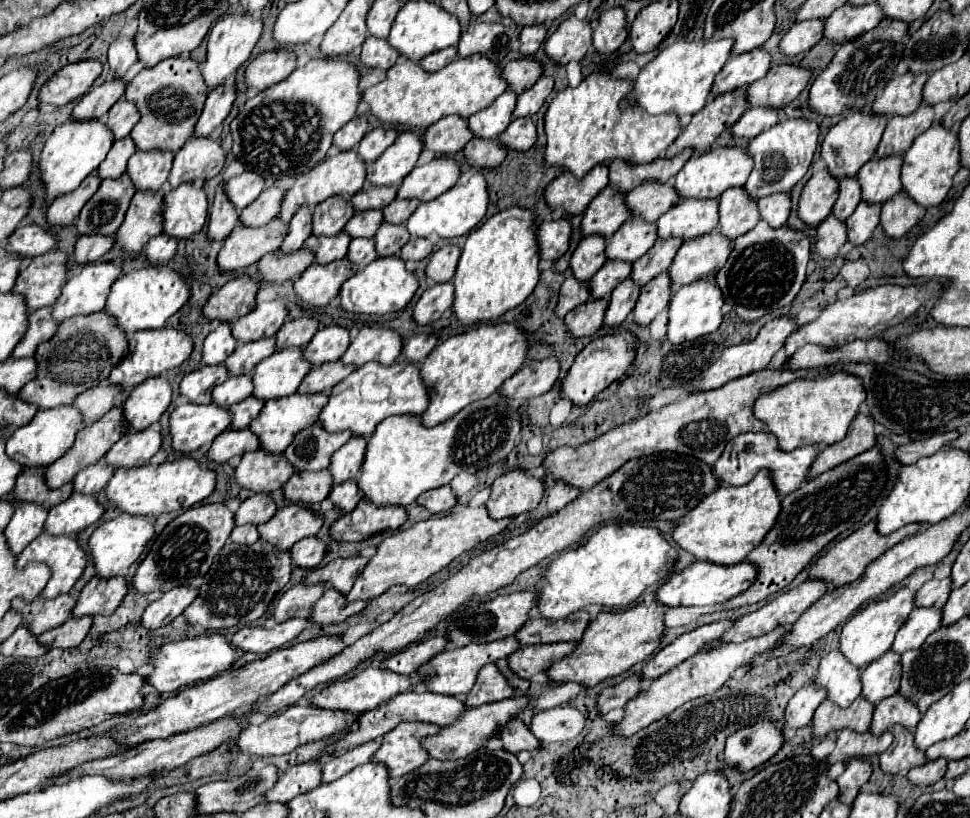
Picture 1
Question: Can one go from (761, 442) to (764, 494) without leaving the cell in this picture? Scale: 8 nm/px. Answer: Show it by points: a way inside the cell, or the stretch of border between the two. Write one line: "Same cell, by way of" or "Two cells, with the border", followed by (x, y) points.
Two cells, with the border (720, 485), (730, 487), (743, 486), (743, 484), (750, 482), (759, 470), (767, 469), (775, 485), (775, 490), (777, 490), (781, 497)

